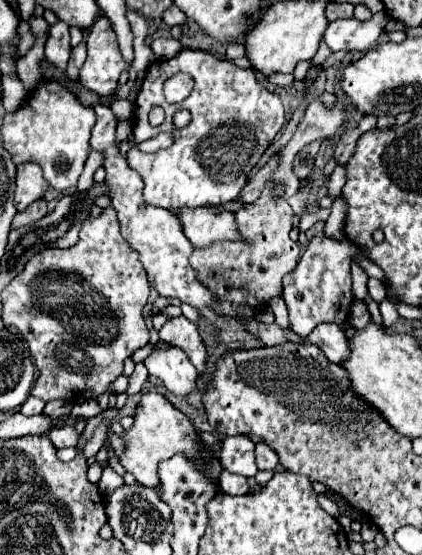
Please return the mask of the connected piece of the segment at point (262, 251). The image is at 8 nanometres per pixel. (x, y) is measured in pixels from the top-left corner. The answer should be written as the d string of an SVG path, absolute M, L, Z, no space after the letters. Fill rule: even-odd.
M262 193L258 201L236 211L234 217L238 233L246 241L222 241L204 249L194 247L190 265L202 285L206 285L218 297L218 303L212 307L214 313L244 319L244 315L238 311L242 303L250 309L258 309L266 307L272 297L282 295L282 277L296 267L300 247L298 243L290 241L288 235L292 229L292 207L288 205L288 197L274 201L270 193Z

